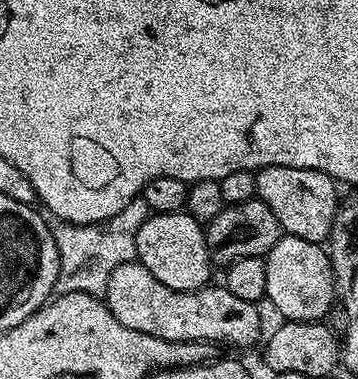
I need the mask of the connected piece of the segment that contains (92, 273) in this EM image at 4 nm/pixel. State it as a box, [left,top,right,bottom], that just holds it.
[53,197,151,296]

